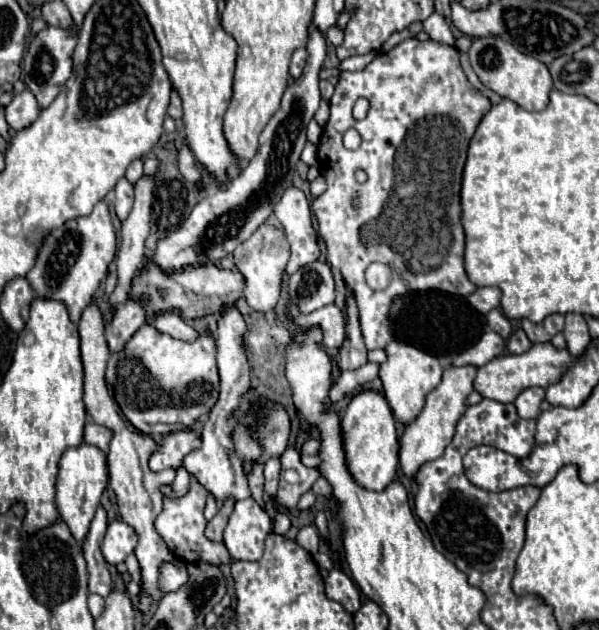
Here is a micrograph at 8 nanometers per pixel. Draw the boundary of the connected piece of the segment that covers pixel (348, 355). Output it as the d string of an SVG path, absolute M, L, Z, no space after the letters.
M354 295L346 297L346 339L338 351L340 351L340 359L338 359L340 371L358 369L368 361L360 323L358 323L358 303Z

